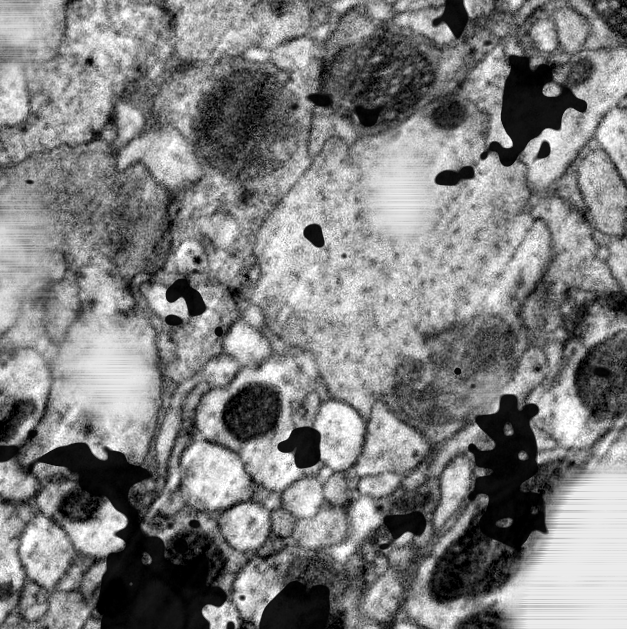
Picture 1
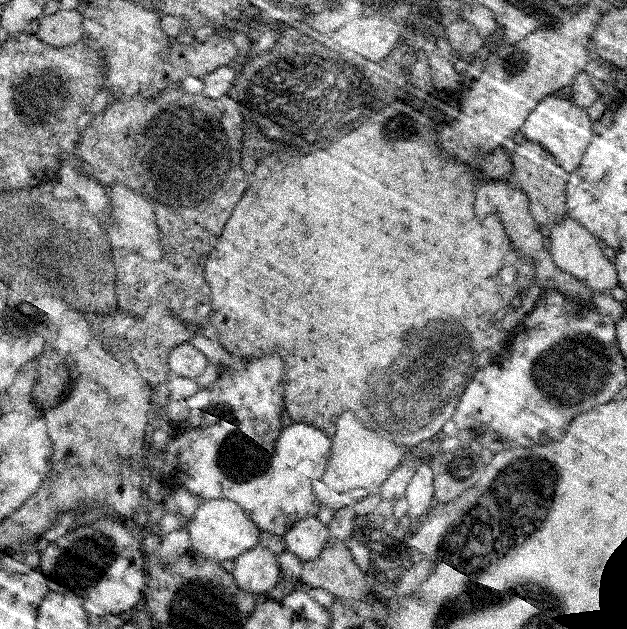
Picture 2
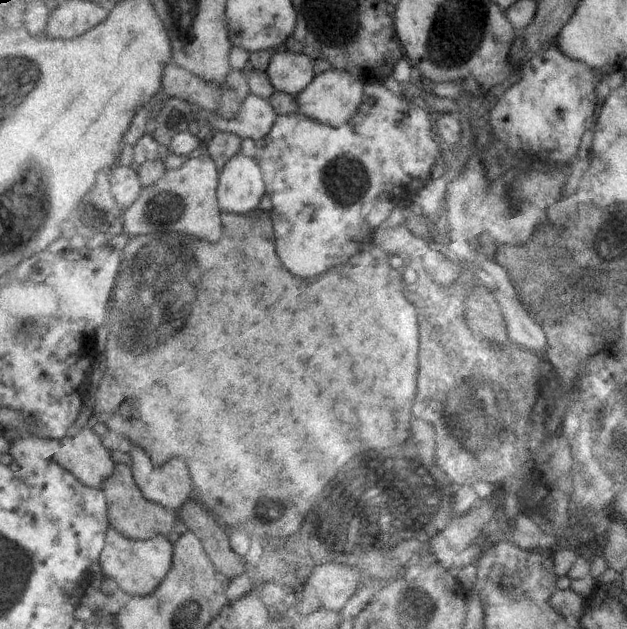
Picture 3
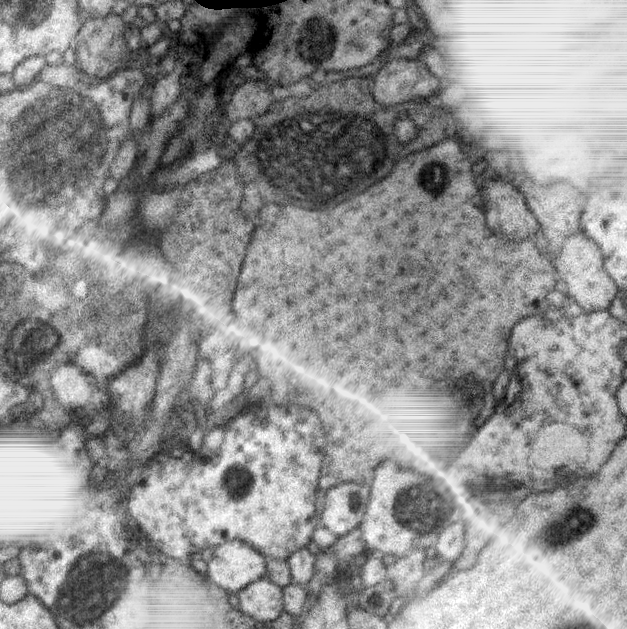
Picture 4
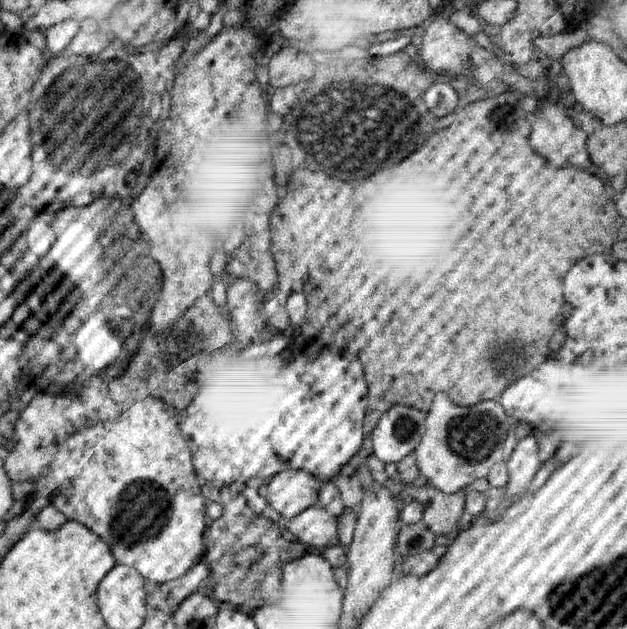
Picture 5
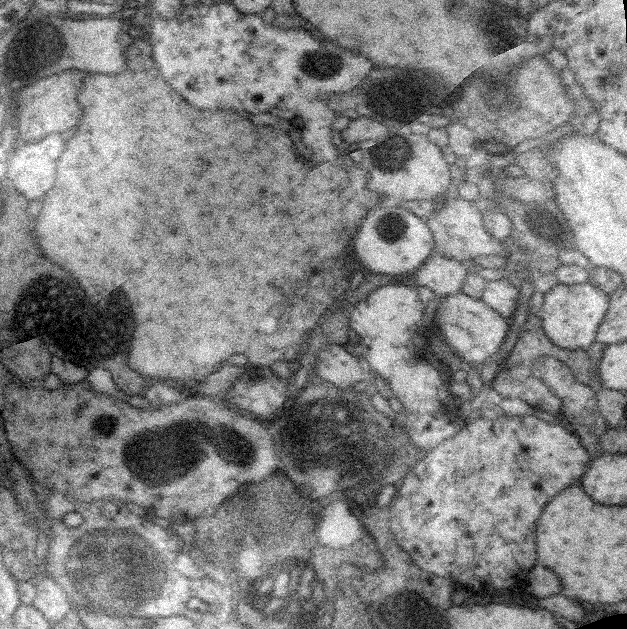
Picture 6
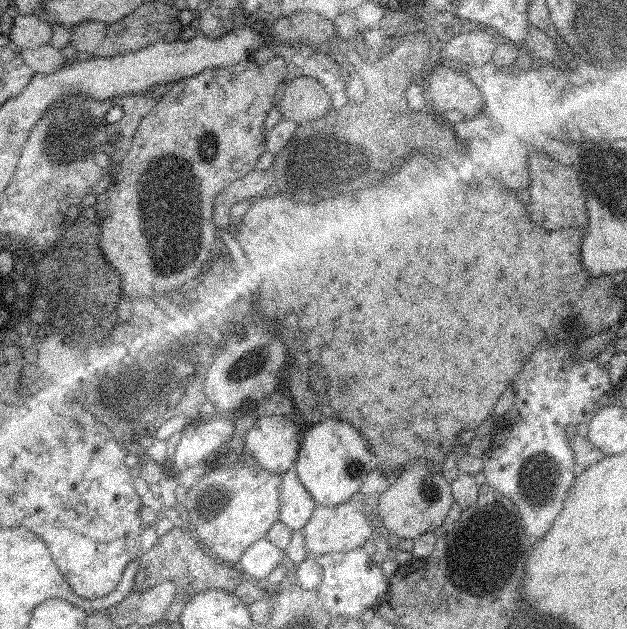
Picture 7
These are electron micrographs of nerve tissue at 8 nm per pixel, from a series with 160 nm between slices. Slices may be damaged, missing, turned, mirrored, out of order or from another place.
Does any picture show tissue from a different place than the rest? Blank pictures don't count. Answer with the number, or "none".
none

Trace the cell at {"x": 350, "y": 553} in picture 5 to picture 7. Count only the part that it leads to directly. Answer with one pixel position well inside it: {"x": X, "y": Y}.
{"x": 334, "y": 529}

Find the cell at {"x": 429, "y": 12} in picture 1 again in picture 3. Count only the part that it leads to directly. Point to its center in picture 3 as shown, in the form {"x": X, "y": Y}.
{"x": 330, "y": 585}

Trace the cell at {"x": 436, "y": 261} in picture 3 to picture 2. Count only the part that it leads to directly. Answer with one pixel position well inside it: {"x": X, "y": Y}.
{"x": 156, "y": 335}

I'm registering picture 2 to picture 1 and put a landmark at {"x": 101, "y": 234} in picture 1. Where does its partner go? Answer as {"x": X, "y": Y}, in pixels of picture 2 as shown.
{"x": 42, "y": 279}

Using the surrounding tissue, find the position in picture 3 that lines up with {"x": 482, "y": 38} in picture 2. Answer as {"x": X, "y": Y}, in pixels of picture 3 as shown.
{"x": 231, "y": 617}

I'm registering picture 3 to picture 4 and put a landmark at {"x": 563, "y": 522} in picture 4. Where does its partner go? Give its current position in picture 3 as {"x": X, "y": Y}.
{"x": 3, "y": 235}

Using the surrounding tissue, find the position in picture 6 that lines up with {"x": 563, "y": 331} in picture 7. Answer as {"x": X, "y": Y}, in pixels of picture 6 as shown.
{"x": 175, "y": 67}

